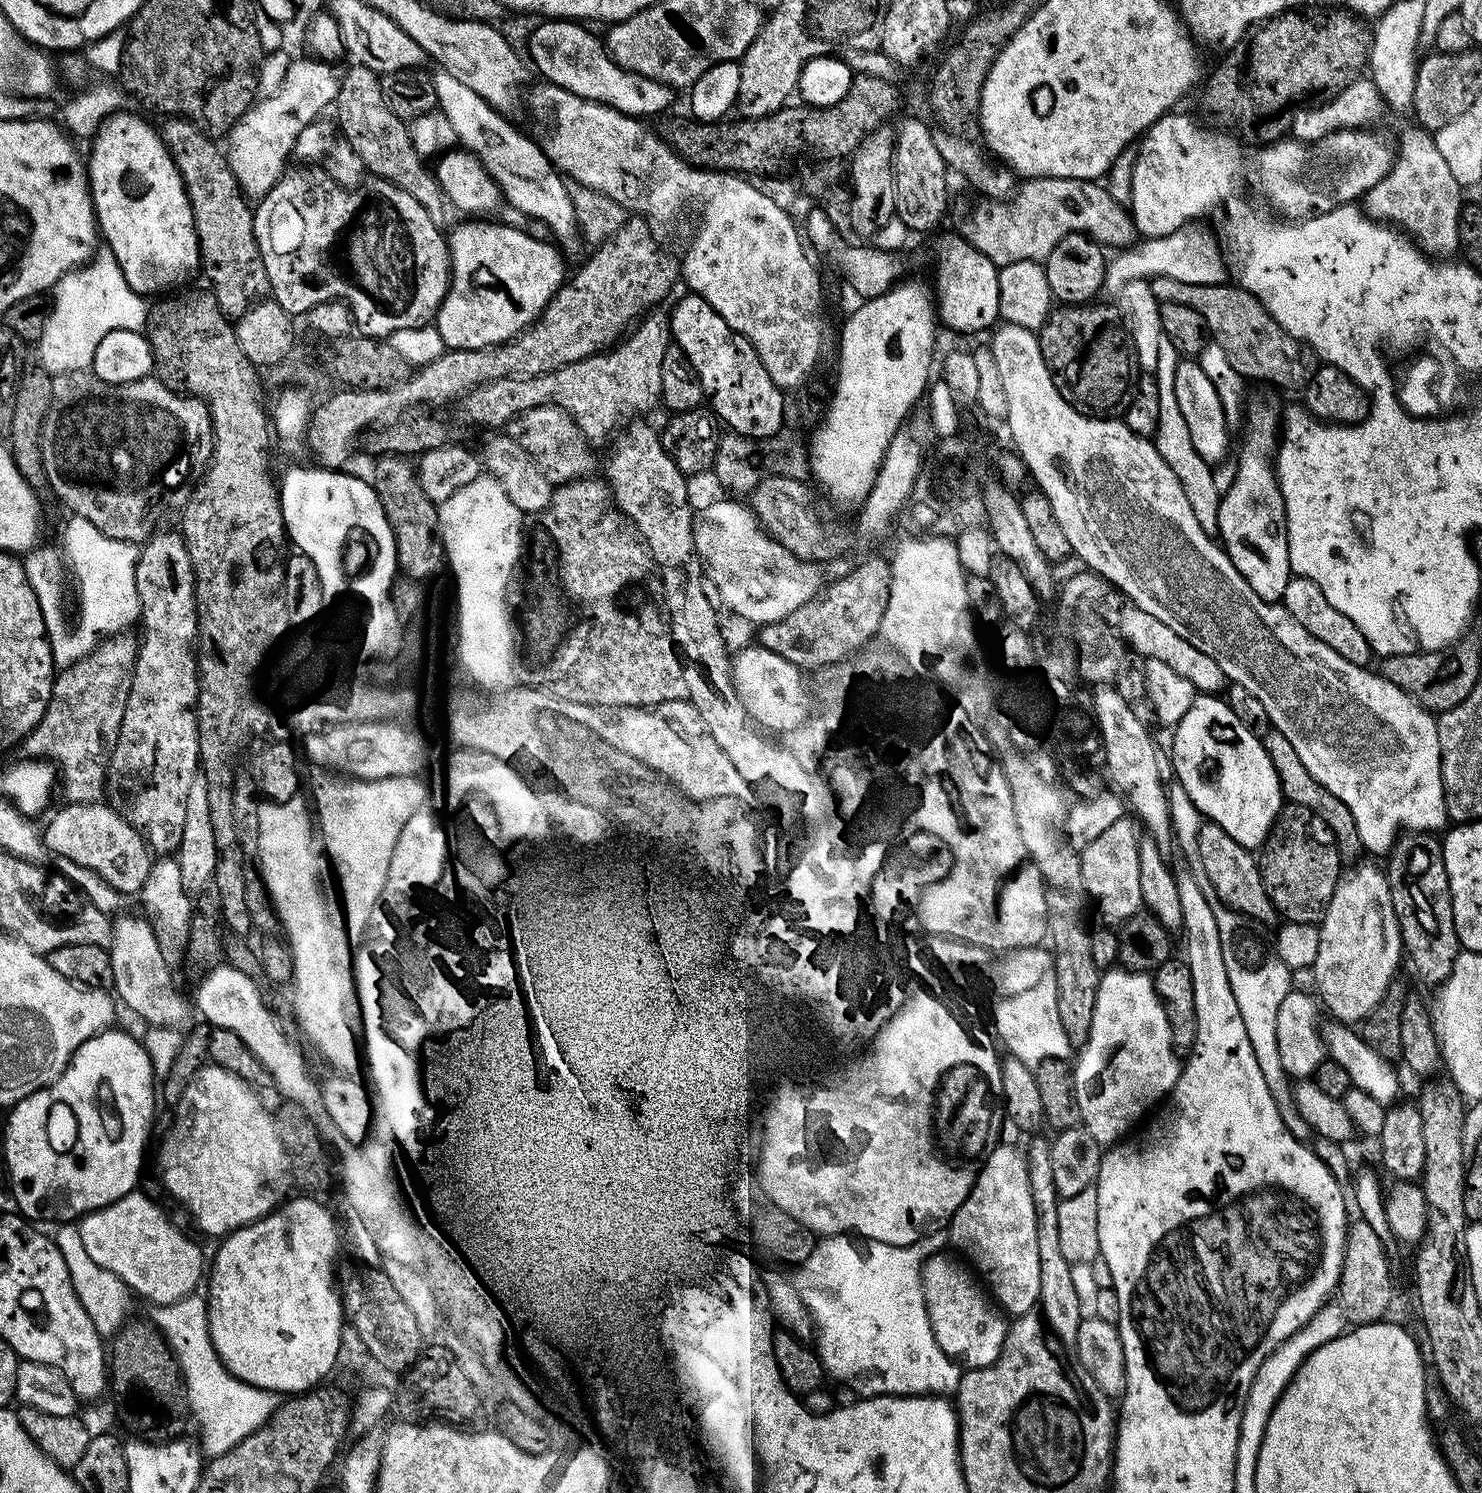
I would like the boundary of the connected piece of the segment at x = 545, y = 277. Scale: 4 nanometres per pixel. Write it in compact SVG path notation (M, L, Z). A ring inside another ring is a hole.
M468 218L451 233L447 233L448 251L452 257L452 279L448 282L448 293L440 309L436 311L435 328L442 334L449 349L485 348L514 340L543 312L558 287L556 268L544 251L550 246L548 240L530 238L523 228L511 228L488 218Z

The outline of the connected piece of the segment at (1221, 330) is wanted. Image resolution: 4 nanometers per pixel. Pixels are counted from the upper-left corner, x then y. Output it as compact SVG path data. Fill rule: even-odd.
M1151 277L1152 293L1161 304L1178 302L1198 310L1204 319L1207 335L1216 339L1219 351L1228 359L1228 367L1235 370L1241 378L1269 380L1280 388L1303 390L1306 382L1316 372L1318 357L1307 344L1286 334L1272 315L1262 306L1254 294L1235 283L1223 282L1216 285L1187 285L1175 278ZM1249 376L1249 377L1248 377Z

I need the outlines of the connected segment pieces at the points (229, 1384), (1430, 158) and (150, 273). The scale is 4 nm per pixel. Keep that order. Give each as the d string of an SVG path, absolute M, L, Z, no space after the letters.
M193 1294L173 1304L161 1304L151 1310L153 1311L150 1313L152 1323L160 1329L164 1339L171 1346L172 1353L175 1354L176 1360L180 1364L180 1369L184 1371L184 1381L188 1384L186 1395L190 1412L194 1420L200 1423L201 1432L198 1440L203 1451L209 1457L226 1454L226 1450L238 1446L238 1442L242 1442L242 1438L246 1438L251 1432L258 1431L272 1417L278 1407L277 1397L273 1393L267 1392L265 1388L255 1388L244 1384L237 1376L226 1370L226 1366L218 1358L218 1354L214 1350L214 1342L210 1338L208 1301L203 1295Z
M1419 126L1411 127L1401 134L1400 140L1398 136L1392 169L1363 195L1362 207L1372 219L1403 229L1421 252L1433 258L1448 258L1460 246L1458 222L1462 187L1436 149L1433 133Z
M119 110L101 122L95 135L92 136L90 140L90 145L92 145L92 149L89 150L88 156L86 155L86 188L87 191L92 193L92 208L96 212L96 223L98 225L99 235L102 237L103 243L114 254L114 258L118 258L118 266L122 266L122 274L126 278L126 282L135 292L140 293L140 295L145 298L151 297L151 292L164 294L180 286L175 286L175 284L180 284L183 280L190 279L192 271L197 271L197 269L200 268L200 248L196 242L194 218L190 210L188 195L184 193L184 183L180 177L180 171L174 162L174 158L168 152L168 148L164 145L163 135L161 135L157 129L155 132L142 117L131 116L126 110Z

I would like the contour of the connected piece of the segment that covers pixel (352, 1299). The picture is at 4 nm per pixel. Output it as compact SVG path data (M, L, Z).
M376 1266L357 1267L344 1268L341 1272L339 1269L338 1272L338 1295L347 1323L362 1337L371 1359L376 1359L388 1372L403 1374L415 1364L426 1348L417 1319L384 1271Z

